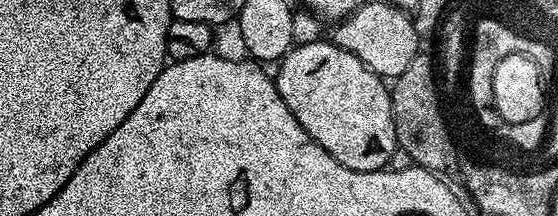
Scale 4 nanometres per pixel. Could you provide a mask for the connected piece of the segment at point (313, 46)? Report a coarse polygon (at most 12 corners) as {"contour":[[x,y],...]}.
{"contour":[[326,38],[278,61],[313,142],[381,172],[397,145],[384,77]]}

